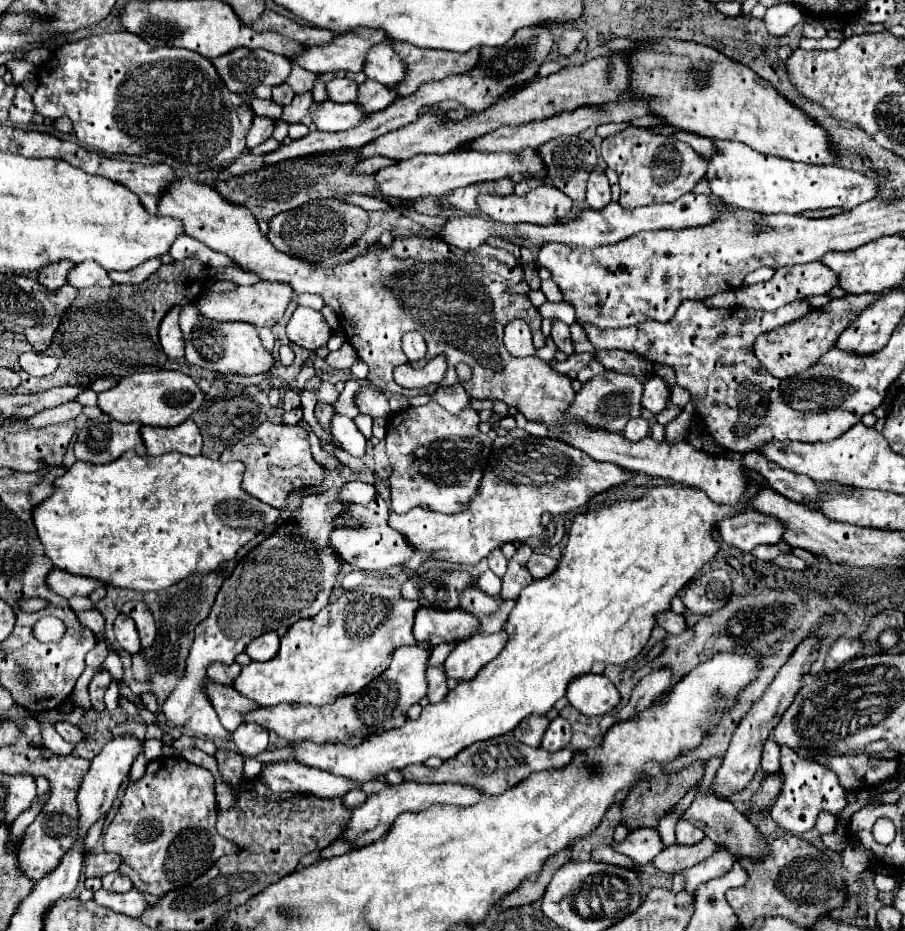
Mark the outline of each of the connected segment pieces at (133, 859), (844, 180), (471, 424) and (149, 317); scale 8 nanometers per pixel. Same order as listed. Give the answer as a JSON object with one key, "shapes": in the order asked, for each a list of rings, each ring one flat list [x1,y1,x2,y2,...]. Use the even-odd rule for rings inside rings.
{"shapes":[[[164,757,150,761,144,777,128,785,122,805,104,833,104,849,122,855,120,871,132,879,136,889,156,897,180,889,190,881,194,881,196,877,204,875,204,871,208,871,222,855,232,855,240,851,234,841,224,839,214,827,218,805,216,805,212,773,190,763,174,765,176,761,178,759,164,759]],[[714,141,718,155,708,161,708,181,712,193,724,199,724,203,734,203,738,207,758,211,758,213,788,213,802,215,814,209,852,209,864,201,878,195,880,183,874,177,856,173,846,167,830,165,804,165,774,155,764,155,752,147,736,141]],[[426,403,422,407,404,409,388,419,386,425,386,453,390,457,390,495,392,495,392,509,396,513,408,513,412,507,430,507,430,511,438,513,456,513,464,509,464,503,476,493,478,483,482,479,484,463,490,455,492,439,478,429,478,413,472,407,462,409,460,413,452,415,444,411,436,403]],[[198,259,160,265,146,281,138,285,88,287,64,315,46,355,60,359,60,367,48,377,28,377,24,393,36,393,60,385,90,385,100,377,128,377,142,371,158,371,166,365,166,355,158,343,158,325,162,317,184,299,196,299,208,281,208,267]]]}

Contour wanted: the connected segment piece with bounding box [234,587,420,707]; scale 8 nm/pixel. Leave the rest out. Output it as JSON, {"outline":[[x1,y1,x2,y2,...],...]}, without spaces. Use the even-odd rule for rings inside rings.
{"outline":[[396,587,344,593,334,603,326,605,316,617,294,623,282,637,280,651,272,661,252,661,242,667,242,673,234,681,234,689,262,707,280,703,334,703,338,697,356,693,382,675,398,647,416,645,412,625,418,609,420,603,404,599]]}

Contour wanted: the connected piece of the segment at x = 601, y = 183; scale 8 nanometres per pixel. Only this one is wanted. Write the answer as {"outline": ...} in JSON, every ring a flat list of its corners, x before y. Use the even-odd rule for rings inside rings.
{"outline":[[594,167,590,171,588,187,586,187,586,203,592,209,598,209,610,203,610,185,602,167]]}

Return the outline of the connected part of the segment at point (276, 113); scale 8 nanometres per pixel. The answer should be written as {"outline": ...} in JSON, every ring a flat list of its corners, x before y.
{"outline":[[248,87,246,93,251,97,251,107,256,116,267,116,273,120,280,118,283,108,272,100,258,99,253,95,253,88]]}

